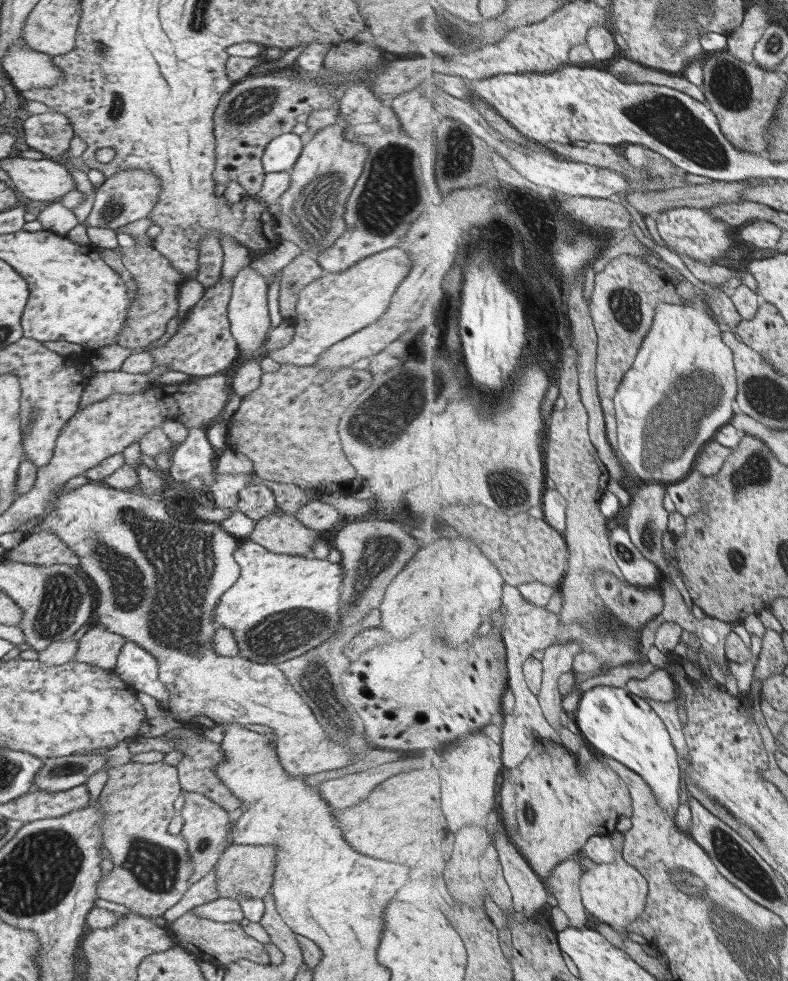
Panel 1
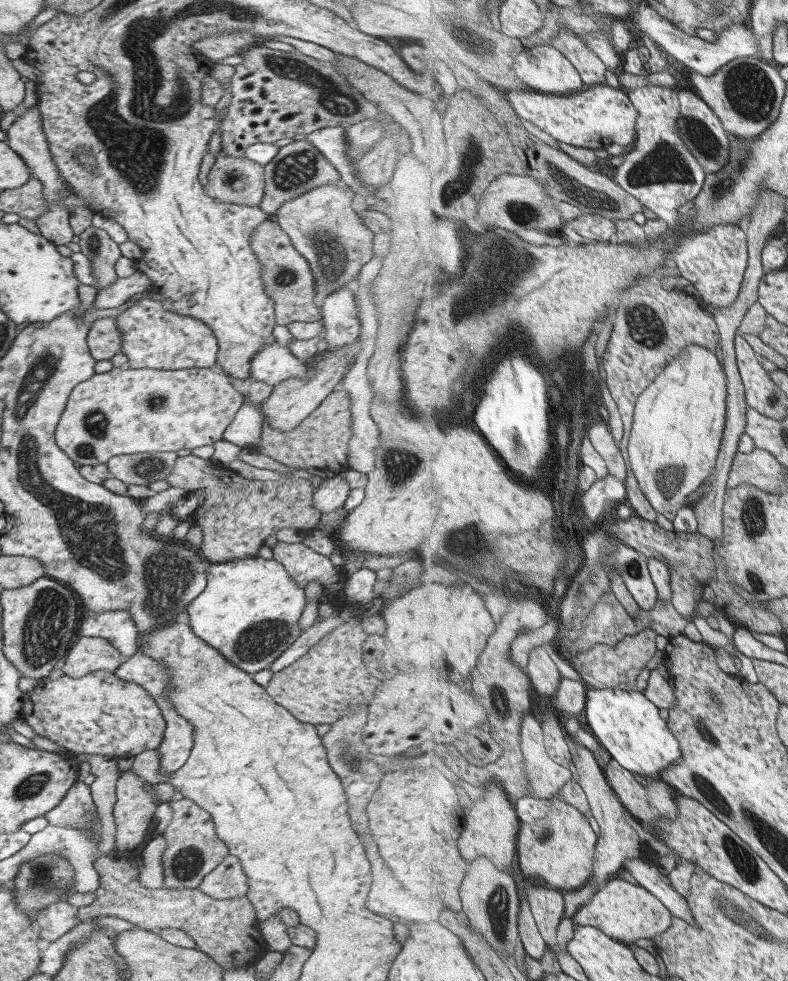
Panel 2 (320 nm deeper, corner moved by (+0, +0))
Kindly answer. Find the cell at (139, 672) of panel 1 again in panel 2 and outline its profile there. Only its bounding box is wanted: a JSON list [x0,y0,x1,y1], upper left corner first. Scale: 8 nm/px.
[77,611,139,658]

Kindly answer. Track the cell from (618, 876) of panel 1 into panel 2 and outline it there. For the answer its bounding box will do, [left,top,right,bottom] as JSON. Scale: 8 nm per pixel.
[587,879,674,945]

